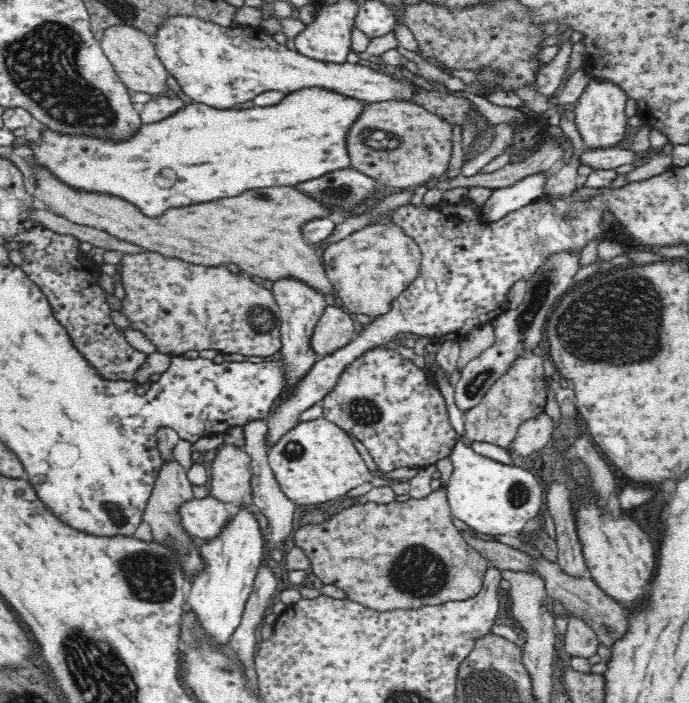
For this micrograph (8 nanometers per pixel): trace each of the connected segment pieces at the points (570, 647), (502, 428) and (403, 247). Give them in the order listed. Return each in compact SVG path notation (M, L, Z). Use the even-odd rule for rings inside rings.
M554 602L553 616L567 616L568 626L563 634L563 649L571 657L590 658L597 654L600 641L595 632L577 616L565 612L559 602Z
M528 352L513 363L508 374L503 375L480 403L464 412L464 433L462 441L470 446L472 442L483 440L500 448L509 448L516 439L520 426L544 411L547 404L547 386L544 380L544 360L541 356Z
M373 223L348 238L330 243L323 251L323 265L328 279L335 286L340 305L350 314L364 314L377 318L389 311L389 306L412 281L418 278L423 254L416 241L392 224Z

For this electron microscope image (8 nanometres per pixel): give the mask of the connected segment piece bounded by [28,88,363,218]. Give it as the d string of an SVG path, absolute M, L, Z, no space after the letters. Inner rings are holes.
M311 88L290 93L276 106L254 106L244 110L220 110L202 103L185 103L158 122L142 123L130 138L112 140L92 134L62 134L48 127L39 130L36 142L28 142L30 167L48 170L58 182L76 192L108 194L134 204L148 218L160 218L170 208L184 208L218 198L240 196L242 192L268 186L298 186L326 172L350 167L345 136L361 111L362 102Z

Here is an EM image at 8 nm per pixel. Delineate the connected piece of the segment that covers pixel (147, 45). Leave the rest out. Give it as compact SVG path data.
M114 26L111 27L100 42L100 47L104 55L110 60L119 79L127 86L127 89L133 94L137 92L144 92L150 96L161 96L162 98L171 98L172 100L179 100L180 92L174 92L168 86L168 71L164 66L162 59L155 51L153 41L132 27L128 26Z

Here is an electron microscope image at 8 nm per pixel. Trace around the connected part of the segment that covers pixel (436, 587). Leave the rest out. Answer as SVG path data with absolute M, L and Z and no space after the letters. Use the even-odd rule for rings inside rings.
M441 486L424 500L410 499L389 504L366 502L341 508L325 521L304 524L296 529L293 540L310 557L312 576L316 581L338 585L348 593L348 599L364 603L374 610L420 608L446 601L465 601L481 591L485 572L491 564L468 544L462 530L454 526L452 515L446 487Z

